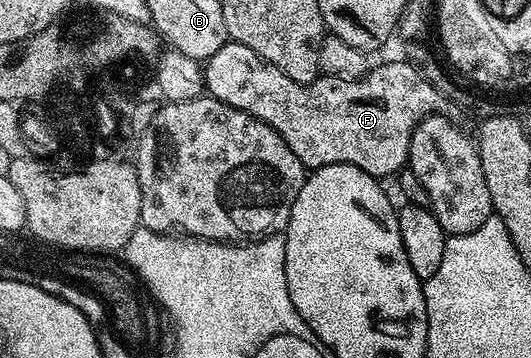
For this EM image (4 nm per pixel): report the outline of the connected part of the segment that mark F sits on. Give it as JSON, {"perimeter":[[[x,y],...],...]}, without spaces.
{"perimeter":[[[226,42],[222,45],[222,49],[218,49],[218,53],[214,53],[203,64],[204,85],[207,94],[211,98],[222,101],[226,105],[230,105],[234,109],[244,111],[248,115],[253,115],[258,121],[262,121],[266,125],[270,125],[270,129],[274,129],[286,141],[286,145],[290,145],[290,149],[294,153],[294,157],[298,157],[298,161],[302,161],[302,165],[306,169],[315,169],[325,167],[326,165],[334,165],[335,163],[353,163],[358,169],[362,169],[366,173],[370,173],[378,180],[383,180],[384,175],[395,176],[407,164],[408,150],[410,149],[410,141],[414,129],[423,121],[425,115],[435,115],[443,112],[446,107],[446,99],[441,89],[433,81],[427,80],[424,72],[420,71],[416,65],[411,62],[404,63],[384,63],[381,67],[373,66],[368,74],[364,75],[358,81],[342,81],[338,77],[330,77],[329,75],[320,75],[313,83],[299,83],[290,77],[286,77],[286,73],[282,73],[282,69],[278,69],[274,65],[266,63],[262,57],[258,57],[258,53],[254,53],[254,49],[246,49],[246,45],[241,43]]]}

